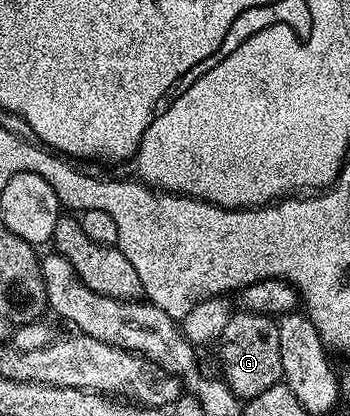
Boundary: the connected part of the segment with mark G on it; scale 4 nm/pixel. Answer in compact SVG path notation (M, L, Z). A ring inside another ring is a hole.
M254 312L233 313L226 324L220 344L223 348L222 378L231 392L241 400L257 397L263 390L268 390L283 379L278 332L277 323L271 317Z

